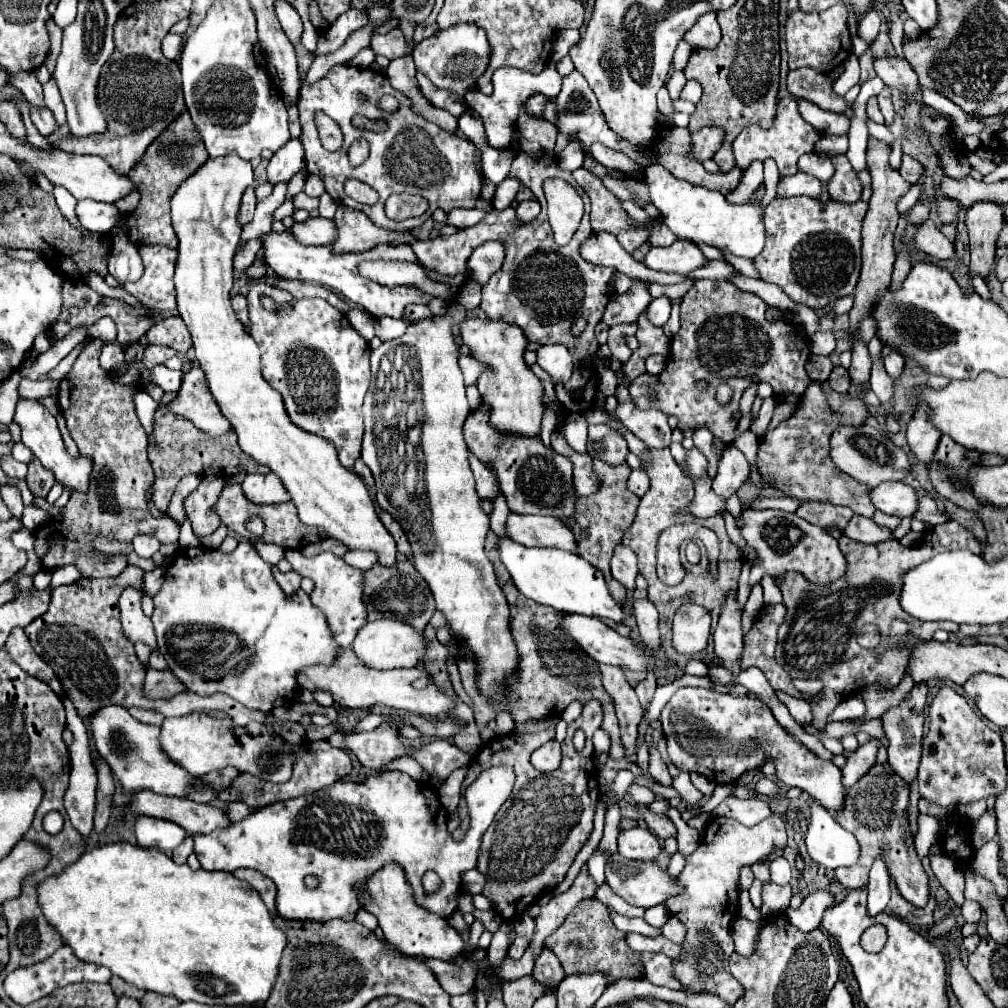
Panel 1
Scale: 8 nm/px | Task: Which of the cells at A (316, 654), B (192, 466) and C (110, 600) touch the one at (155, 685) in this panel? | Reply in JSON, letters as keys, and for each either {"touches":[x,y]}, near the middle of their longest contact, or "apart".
{"A":{"touches":[177,679]},"B":"apart","C":{"touches":[155,698]}}

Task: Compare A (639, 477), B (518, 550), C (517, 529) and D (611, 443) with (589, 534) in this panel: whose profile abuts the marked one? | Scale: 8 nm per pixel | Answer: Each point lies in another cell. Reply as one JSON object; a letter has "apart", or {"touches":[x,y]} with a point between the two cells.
{"A":{"touches":[629,488]},"B":{"touches":[602,576]},"C":{"touches":[571,533]},"D":{"touches":[607,462]}}

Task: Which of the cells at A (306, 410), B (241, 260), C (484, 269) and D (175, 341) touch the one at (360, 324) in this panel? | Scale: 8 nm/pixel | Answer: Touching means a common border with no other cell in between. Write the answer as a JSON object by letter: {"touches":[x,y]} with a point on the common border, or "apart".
{"A":{"touches":[355,329]},"B":"apart","C":"apart","D":"apart"}

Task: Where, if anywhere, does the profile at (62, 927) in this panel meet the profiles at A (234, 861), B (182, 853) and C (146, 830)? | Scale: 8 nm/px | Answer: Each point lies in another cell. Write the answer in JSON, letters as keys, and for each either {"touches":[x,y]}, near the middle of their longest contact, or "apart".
{"A":{"touches":[216,870]},"B":{"touches":[177,863]},"C":{"touches":[155,849]}}

